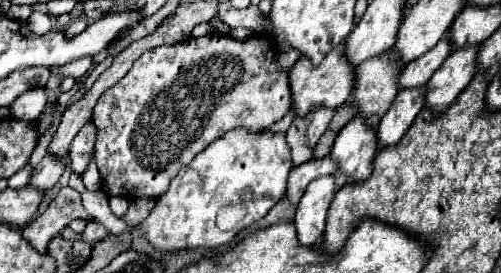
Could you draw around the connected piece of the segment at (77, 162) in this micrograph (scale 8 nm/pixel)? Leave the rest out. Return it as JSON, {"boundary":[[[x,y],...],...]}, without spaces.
{"boundary":[[[88,122],[72,140],[70,144],[70,168],[78,174],[82,174],[88,166],[88,160],[94,152],[94,142],[96,142],[96,126]]]}

